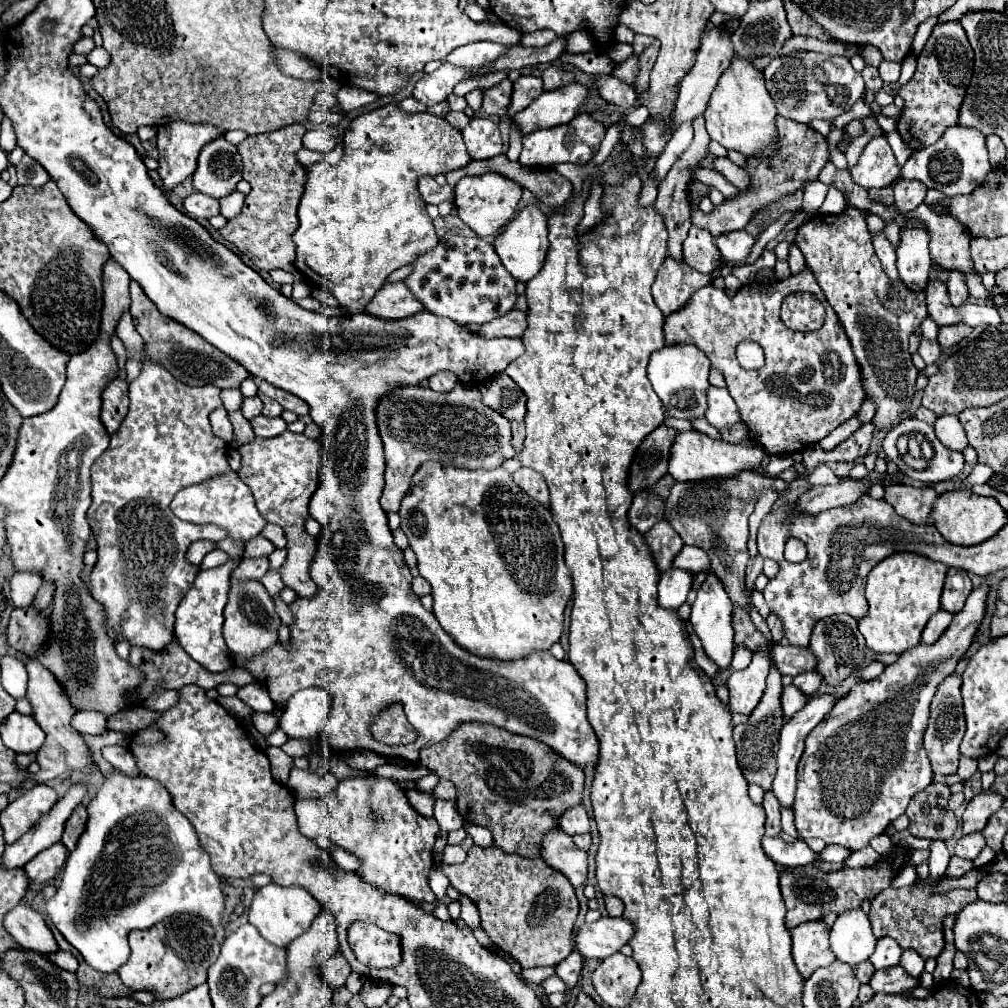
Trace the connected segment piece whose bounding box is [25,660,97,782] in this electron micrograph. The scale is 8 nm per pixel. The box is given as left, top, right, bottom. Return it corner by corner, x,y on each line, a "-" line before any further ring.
27,660
25,668
27,668
27,674
29,674
27,700
33,708
33,718
39,722
39,726
47,734
43,746
37,752
37,762
41,766
41,770
35,774
37,782
47,782
47,780
53,780
53,778
61,776
63,772
73,772
73,770
91,774
93,770
97,770
97,764
93,762
89,746
85,744
83,736
71,726
71,718
75,716
77,708
71,704
65,688
41,662

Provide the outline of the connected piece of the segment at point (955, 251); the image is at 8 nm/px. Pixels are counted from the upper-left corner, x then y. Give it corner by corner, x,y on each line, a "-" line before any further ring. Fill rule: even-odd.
919,204
917,210
909,212
909,218
923,220
931,236
931,258
943,268
963,268
967,274
977,274
975,264
969,256
969,232
953,216
943,214
943,220
935,220
935,214
927,204

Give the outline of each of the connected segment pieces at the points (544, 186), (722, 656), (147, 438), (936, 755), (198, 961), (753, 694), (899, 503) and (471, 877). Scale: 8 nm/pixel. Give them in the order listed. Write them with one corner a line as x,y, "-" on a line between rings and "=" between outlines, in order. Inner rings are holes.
499,154
495,158
487,158
487,160
477,160
477,162
467,164
467,168
459,168
455,172
449,172
447,174
447,184
455,186
455,182
459,182
465,176
475,176
475,174
485,174
485,172
497,172
497,174
501,174
501,176
517,182
521,188
527,188
537,198
537,202
543,204
543,210
553,210
553,208
561,206
571,196
571,192
573,192
573,184
565,176
561,176
559,172
555,172
555,170
527,168
527,166
523,166
519,162
511,162
505,154
=
711,572
707,580
701,584
697,598
691,606
691,618
689,622
693,624
699,640
703,642
703,648
707,656
719,666
719,668
729,668
731,658
733,658
733,628
731,628
731,600
727,592
723,590
723,584
719,578
=
147,362
139,374
139,378
135,378
131,384
129,384
129,400
131,400
131,406
129,406
129,414
127,418
123,420
123,424
119,426
119,430
115,434
111,434
111,444
109,448
93,462
91,466
91,482
93,482
93,502
89,506
89,512
87,512
87,520
89,520
89,526
93,530
93,536
97,540
97,564
95,568
91,570
89,574
89,582
91,582
91,596
103,606
103,612
105,612
105,628
107,628
107,634
113,642
121,642
121,640
127,640
131,646
143,646
143,648
149,648
149,650
155,650
155,652
161,652
165,646
169,646
173,640
175,640
175,632
173,632
173,624
175,624
175,610
181,602
181,598
187,594
187,590
191,588
197,572
201,570
199,566
191,564
185,554
187,554
187,548
195,542
195,540
213,540
213,542
219,542
223,538
227,538
227,532
215,524
191,524
191,522
183,522
179,520
171,510
169,510
169,504
175,496
177,490
181,490
183,486
189,486
189,484
197,484
197,482
203,482
203,478
211,478
211,476
217,476
221,472
229,472
229,464
227,464
227,444
217,438
213,432
211,432
211,424
209,424
209,414
221,406
221,398
219,398
219,388
217,386
201,386
201,388
195,388
195,386
187,386
179,380
175,380
165,368
161,368
159,364
151,364
=
957,674
947,676
939,686
931,702
931,718
929,718
929,728
925,732
925,750
929,754
931,766
935,774
955,774
957,764
959,764
959,744
965,734
965,716
963,716
963,706
961,706
961,678
=
173,914
153,928
129,934
129,960
117,970
121,982
131,990
151,992
157,1000
171,1000
207,980
207,968
219,958
221,944
207,920
195,914
=
763,652
753,654
753,662
741,670
733,672
729,676
727,688
729,688
729,710
731,712
741,712
741,714
751,714
753,708
759,704
763,696
763,684
767,678
767,656
=
895,486
895,488
887,488
885,492
885,500
895,508
895,512
913,524
929,522
929,512
935,498
937,492
933,488
=
471,846
463,864
441,866
445,876
451,880
451,886
457,888
463,896
471,898
479,908
479,918
483,930
489,938
507,954
511,954
523,968
535,966
557,966
563,958
573,952
571,936
575,918
579,912
579,902
571,882
555,868
551,868
541,858
523,858
519,854
507,854
501,848
489,846

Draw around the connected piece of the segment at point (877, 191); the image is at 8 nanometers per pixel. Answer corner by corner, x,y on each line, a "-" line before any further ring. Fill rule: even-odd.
885,186
885,188
873,188
869,190
869,196
871,200
875,202
883,202
883,204
893,204
893,188
891,186

